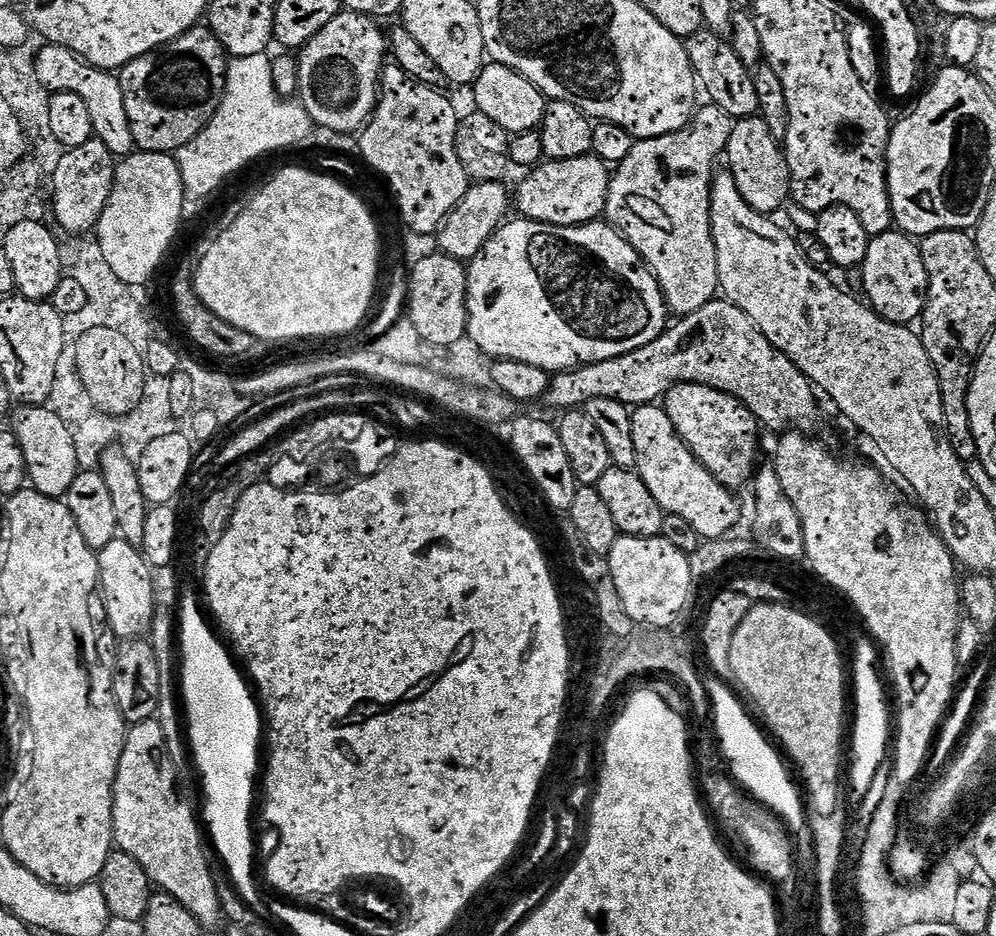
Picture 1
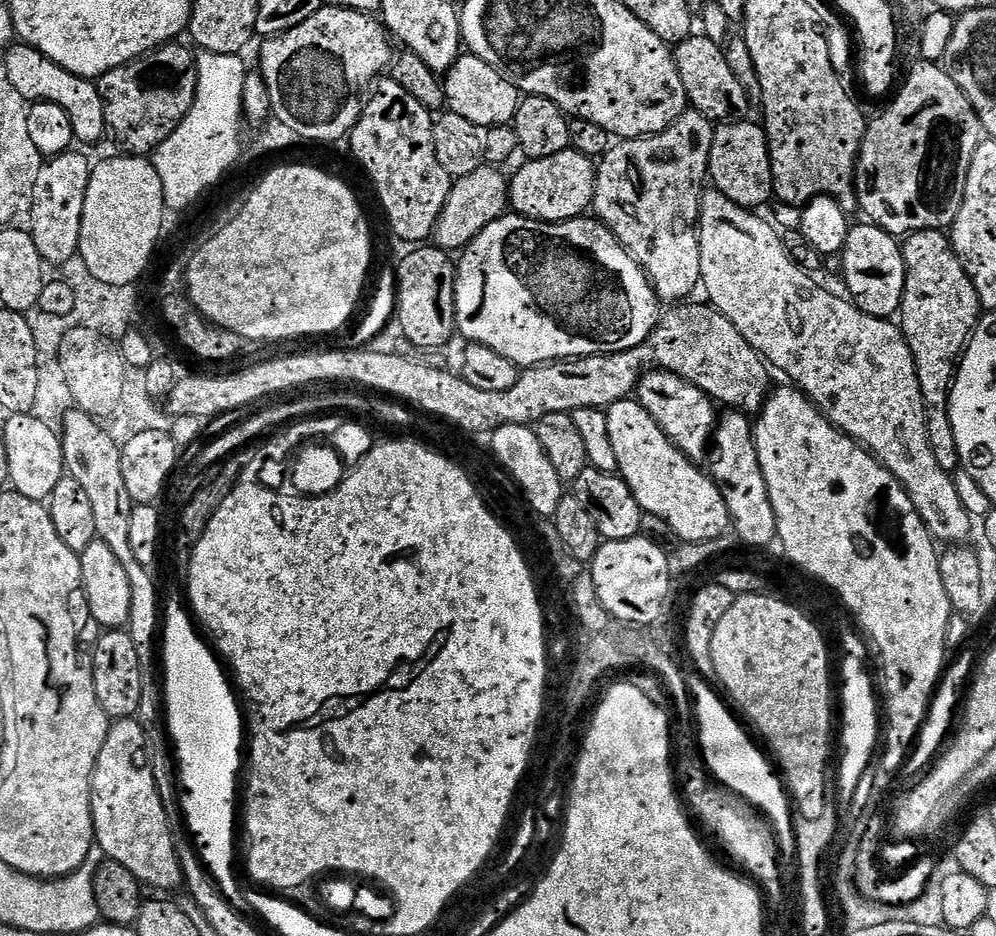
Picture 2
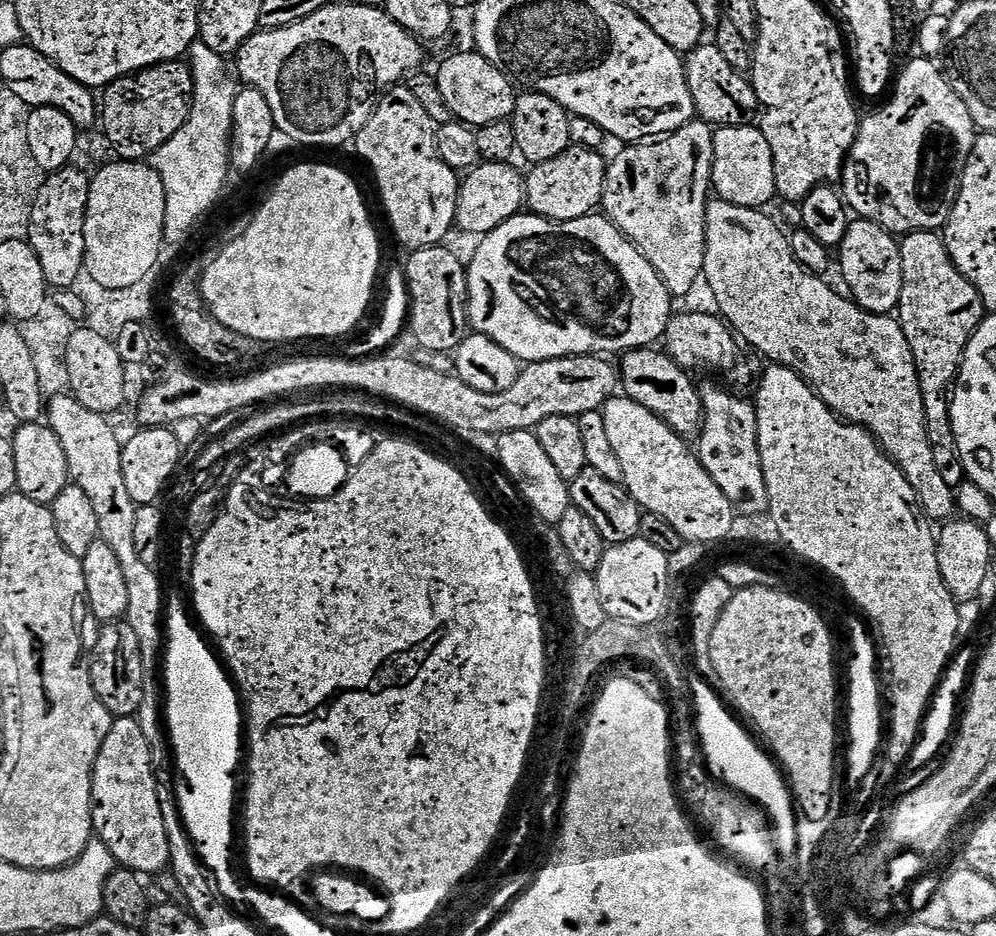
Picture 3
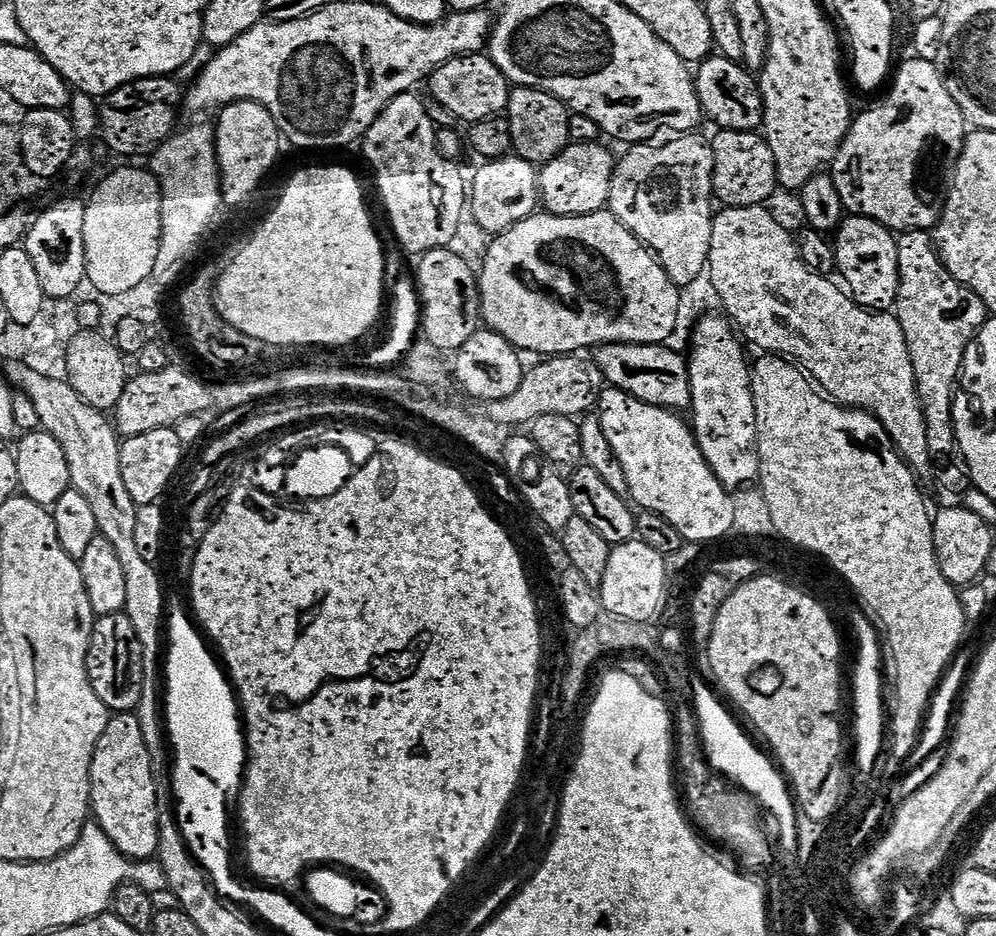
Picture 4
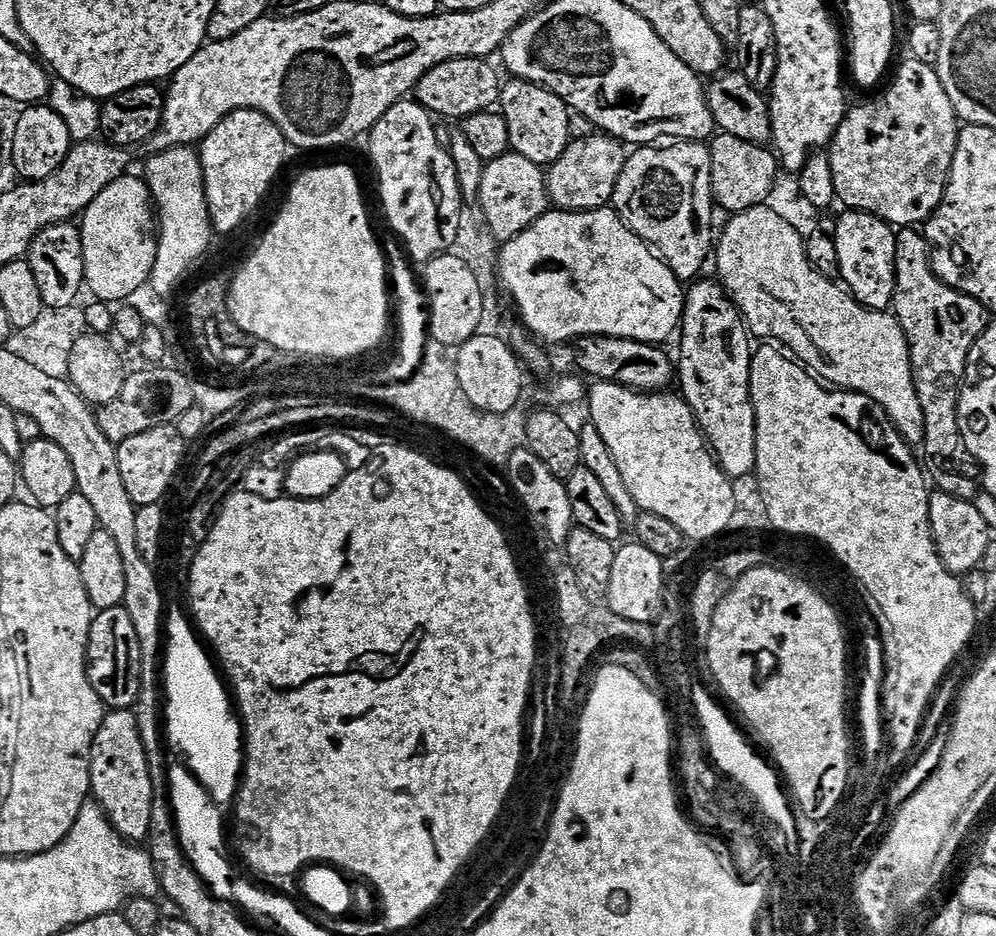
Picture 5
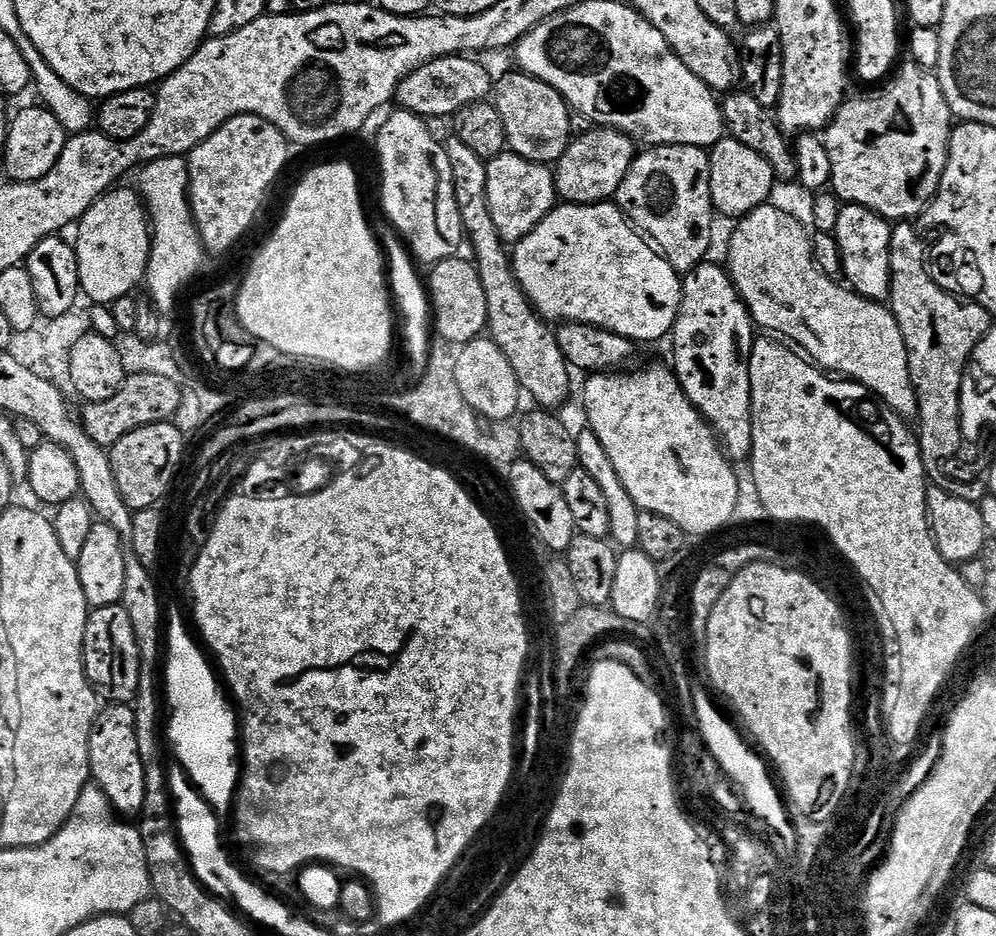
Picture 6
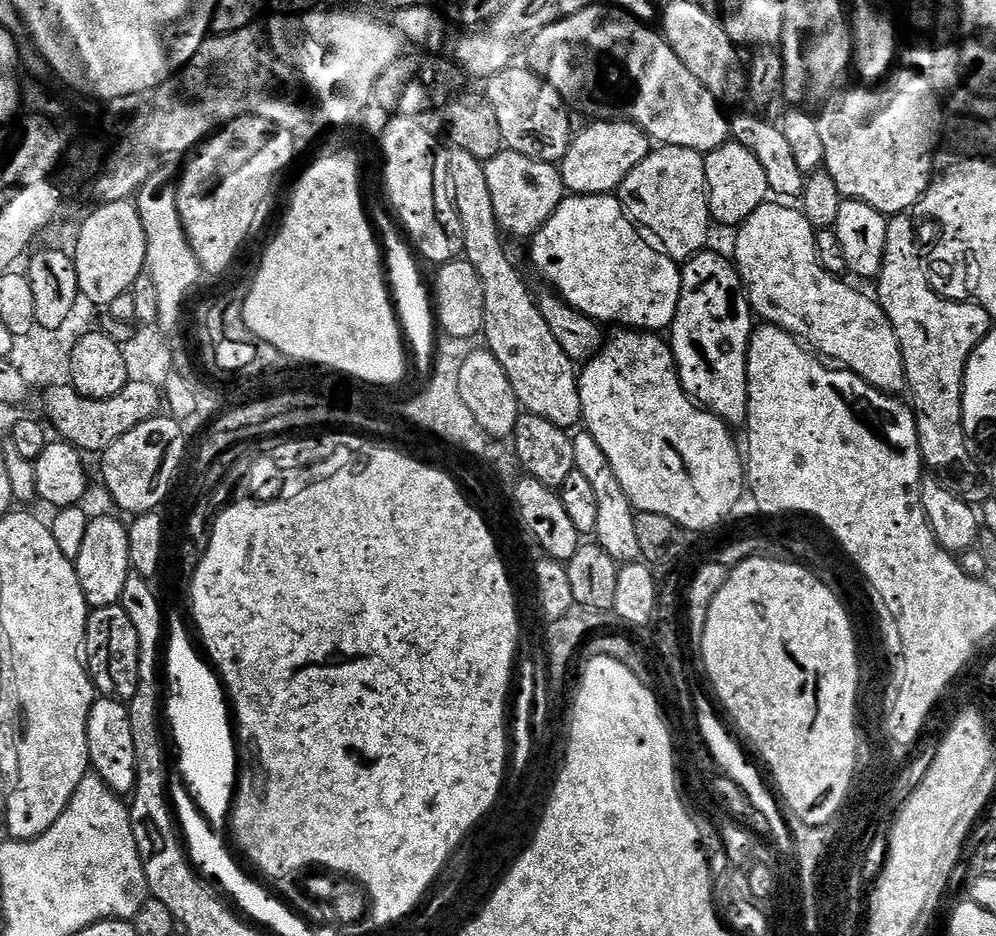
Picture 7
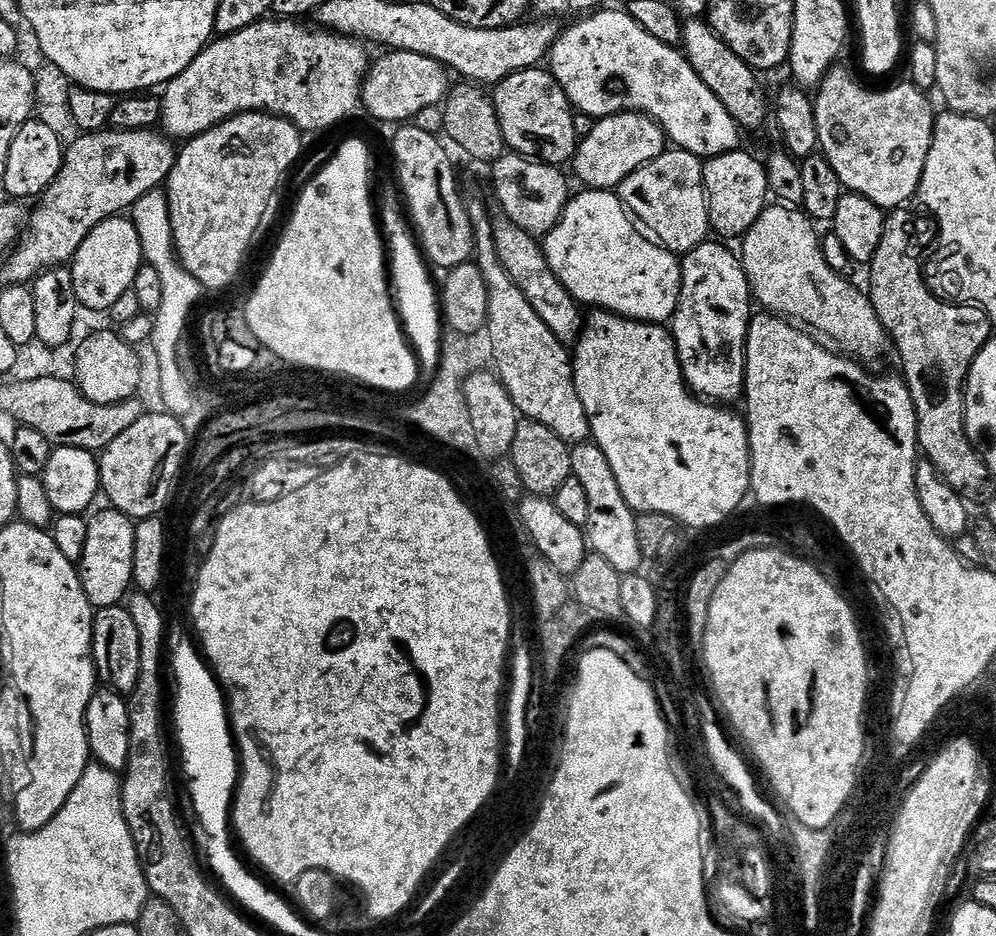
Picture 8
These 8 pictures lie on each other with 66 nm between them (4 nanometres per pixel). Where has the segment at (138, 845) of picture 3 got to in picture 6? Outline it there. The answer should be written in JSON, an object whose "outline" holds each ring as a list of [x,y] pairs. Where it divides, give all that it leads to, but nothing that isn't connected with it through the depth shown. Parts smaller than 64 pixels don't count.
{"outline":[[[111,704],[101,707],[90,734],[88,771],[91,779],[110,798],[113,808],[124,818],[136,818],[146,802],[146,770],[138,750],[136,709],[132,704]]]}

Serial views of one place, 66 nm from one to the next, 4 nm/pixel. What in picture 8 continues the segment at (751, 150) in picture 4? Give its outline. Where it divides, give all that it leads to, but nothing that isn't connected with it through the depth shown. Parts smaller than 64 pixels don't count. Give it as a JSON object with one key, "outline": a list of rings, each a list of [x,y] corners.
{"outline":[[[745,150],[727,152],[711,157],[704,165],[704,188],[708,192],[708,223],[711,231],[720,236],[743,238],[758,222],[770,200],[768,169]]]}

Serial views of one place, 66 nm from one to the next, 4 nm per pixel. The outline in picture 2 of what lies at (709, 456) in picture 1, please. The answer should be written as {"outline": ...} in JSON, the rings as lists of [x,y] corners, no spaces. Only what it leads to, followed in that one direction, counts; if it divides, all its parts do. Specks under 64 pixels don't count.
{"outline":[[[649,370],[645,372],[640,379],[638,385],[638,403],[659,422],[660,428],[676,443],[676,447],[679,448],[685,456],[689,458],[700,458],[696,456],[702,455],[703,452],[705,455],[706,449],[709,447],[718,425],[718,412],[716,414],[718,408],[701,388],[694,386],[690,382],[686,382],[681,376],[676,376],[672,372]]]}

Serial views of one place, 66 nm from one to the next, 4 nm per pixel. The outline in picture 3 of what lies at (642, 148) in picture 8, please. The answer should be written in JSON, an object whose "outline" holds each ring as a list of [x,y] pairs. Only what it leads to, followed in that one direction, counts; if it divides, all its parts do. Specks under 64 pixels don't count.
{"outline":[[[572,146],[558,154],[558,158],[535,165],[526,176],[527,207],[548,220],[573,220],[593,215],[604,199],[606,160],[602,156],[599,151]]]}

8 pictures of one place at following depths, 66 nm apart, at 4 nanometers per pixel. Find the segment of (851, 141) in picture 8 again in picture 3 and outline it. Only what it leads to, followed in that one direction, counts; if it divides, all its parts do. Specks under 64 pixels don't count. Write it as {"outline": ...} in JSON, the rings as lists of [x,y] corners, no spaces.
{"outline":[[[919,58],[920,60],[912,60],[904,69],[899,69],[898,79],[894,84],[894,91],[891,93],[892,101],[885,108],[877,110],[873,116],[865,115],[860,121],[860,133],[856,136],[856,142],[848,154],[848,159],[844,162],[842,169],[842,195],[845,204],[859,219],[869,220],[878,226],[882,226],[887,232],[893,234],[907,234],[909,232],[935,232],[943,229],[947,225],[949,218],[952,216],[952,211],[956,205],[956,199],[960,193],[960,180],[964,177],[964,168],[968,164],[970,154],[976,145],[978,129],[974,118],[970,114],[970,110],[957,92],[952,89],[952,81],[939,68],[937,61],[932,58]]]}

